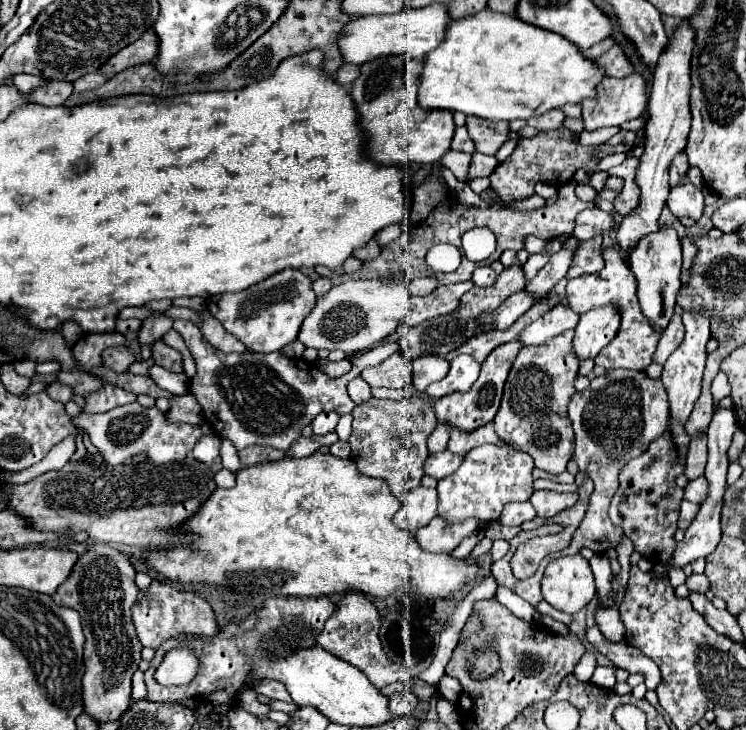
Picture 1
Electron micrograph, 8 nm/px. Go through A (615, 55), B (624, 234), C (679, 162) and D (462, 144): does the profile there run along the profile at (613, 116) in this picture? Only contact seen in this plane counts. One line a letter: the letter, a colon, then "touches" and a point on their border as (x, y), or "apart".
A: touches (619, 77)
B: touches (647, 103)
C: apart
D: apart

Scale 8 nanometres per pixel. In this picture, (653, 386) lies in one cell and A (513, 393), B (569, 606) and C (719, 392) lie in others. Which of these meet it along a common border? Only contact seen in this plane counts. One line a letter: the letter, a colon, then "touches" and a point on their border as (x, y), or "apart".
A: touches (572, 424)
B: touches (546, 567)
C: apart

